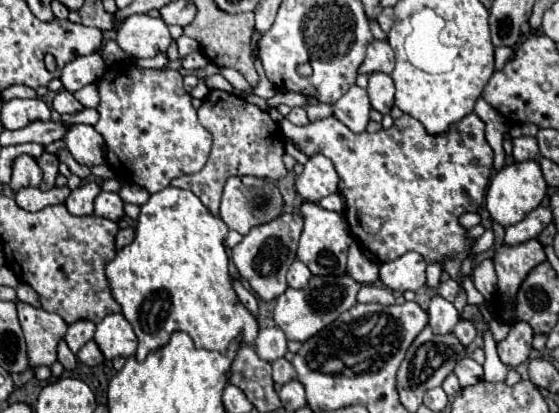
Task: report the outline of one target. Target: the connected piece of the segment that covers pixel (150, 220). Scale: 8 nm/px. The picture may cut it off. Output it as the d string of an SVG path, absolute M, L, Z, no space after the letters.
M165 187L163 191L151 195L145 205L141 205L141 215L139 215L139 225L137 225L137 237L135 237L135 241L133 241L131 245L123 247L121 251L117 251L117 257L105 265L105 275L107 275L109 287L111 287L113 299L121 305L123 317L131 323L131 327L133 327L137 339L139 339L139 347L137 347L137 353L135 353L135 359L137 359L137 361L143 361L151 351L157 351L157 349L161 349L163 345L167 345L167 343L169 343L169 337L171 337L175 331L185 331L185 333L191 335L191 339L197 343L197 347L213 349L213 351L219 351L219 353L227 353L231 341L235 341L235 339L239 339L239 337L241 337L241 343L243 343L243 345L253 345L253 343L255 343L257 331L259 331L257 319L255 319L255 315L241 303L241 299L237 297L237 293L235 293L233 287L231 287L229 255L227 255L227 247L225 247L227 231L229 231L229 227L227 227L219 217L215 217L191 191L185 191L185 189Z

